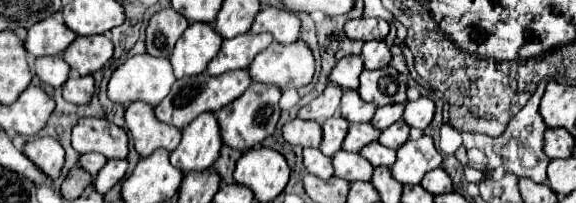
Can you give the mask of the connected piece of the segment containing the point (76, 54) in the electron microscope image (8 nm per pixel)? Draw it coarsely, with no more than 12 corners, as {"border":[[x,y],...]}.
{"border":[[105,35],[77,37],[63,53],[79,75],[91,75],[111,59]]}

